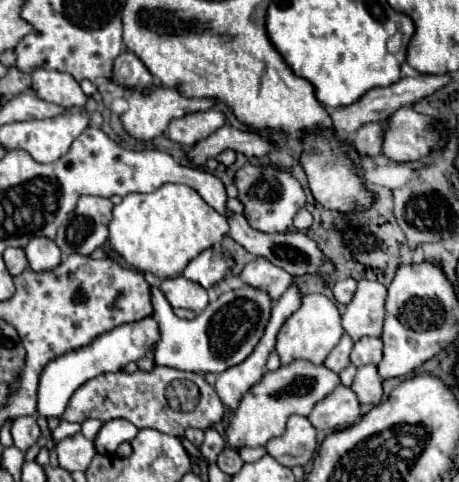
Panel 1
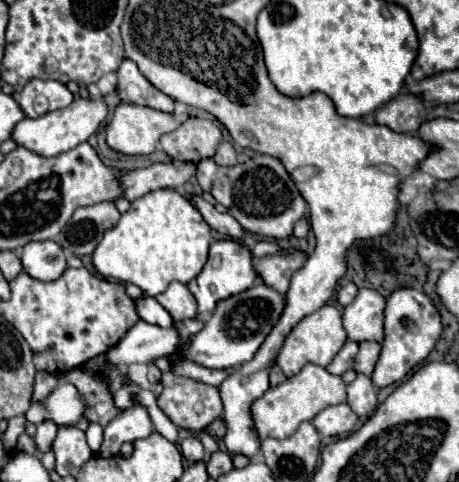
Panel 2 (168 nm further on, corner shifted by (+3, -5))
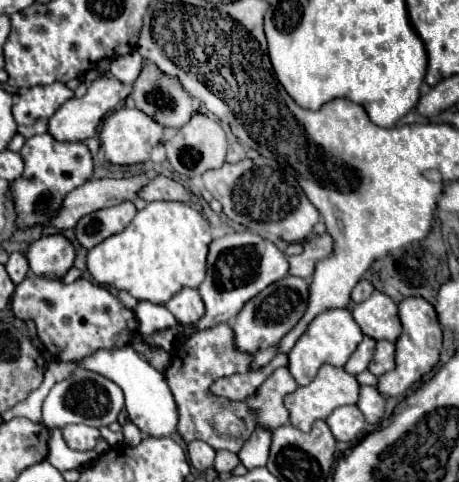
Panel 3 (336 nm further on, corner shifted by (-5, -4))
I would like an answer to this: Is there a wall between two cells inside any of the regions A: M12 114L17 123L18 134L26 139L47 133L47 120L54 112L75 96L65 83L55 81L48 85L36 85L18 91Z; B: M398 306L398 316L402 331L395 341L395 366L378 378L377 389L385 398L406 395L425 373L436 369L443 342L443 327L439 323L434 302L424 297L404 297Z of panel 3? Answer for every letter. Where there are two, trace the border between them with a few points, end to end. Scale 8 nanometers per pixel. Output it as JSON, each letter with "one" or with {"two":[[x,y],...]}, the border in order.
{"A":"one","B":"one"}

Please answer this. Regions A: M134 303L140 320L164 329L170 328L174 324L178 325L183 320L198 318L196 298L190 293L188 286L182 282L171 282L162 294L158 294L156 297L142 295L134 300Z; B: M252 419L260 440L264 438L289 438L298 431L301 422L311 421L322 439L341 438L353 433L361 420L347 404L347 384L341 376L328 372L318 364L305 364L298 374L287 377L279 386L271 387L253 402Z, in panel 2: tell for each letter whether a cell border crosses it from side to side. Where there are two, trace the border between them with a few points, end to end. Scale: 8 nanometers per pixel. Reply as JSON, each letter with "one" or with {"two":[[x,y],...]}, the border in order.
{"A":{"two":[[156,297],[155,299],[169,314],[174,323]]},"B":{"two":[[346,403],[335,403],[322,409],[311,421]]}}

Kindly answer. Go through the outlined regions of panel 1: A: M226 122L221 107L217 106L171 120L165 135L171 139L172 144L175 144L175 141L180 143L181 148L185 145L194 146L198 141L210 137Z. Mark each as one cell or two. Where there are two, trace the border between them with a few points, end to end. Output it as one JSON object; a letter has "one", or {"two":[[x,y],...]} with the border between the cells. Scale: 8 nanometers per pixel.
{"A":"one"}

